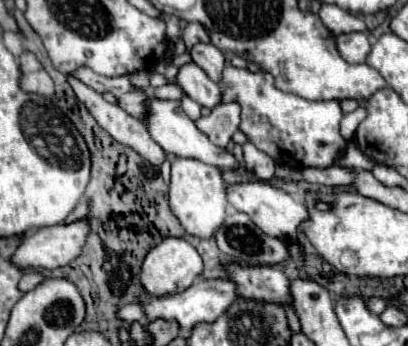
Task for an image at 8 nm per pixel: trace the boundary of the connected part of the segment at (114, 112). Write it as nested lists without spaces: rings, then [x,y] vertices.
[[[69,77],[69,83],[73,83],[73,91],[77,95],[77,99],[87,107],[87,111],[91,113],[91,117],[113,137],[117,139],[121,145],[131,147],[133,151],[137,151],[147,163],[161,167],[161,163],[165,161],[167,153],[153,141],[153,137],[149,135],[145,123],[141,123],[139,119],[133,119],[125,109],[121,109],[119,105],[107,103],[101,93],[93,91],[91,87],[83,85],[81,81]]]

